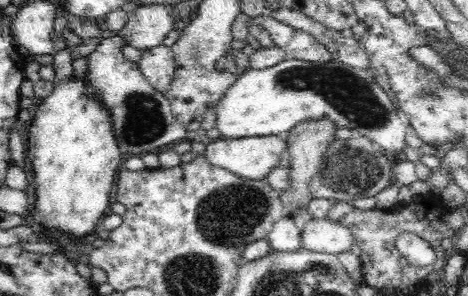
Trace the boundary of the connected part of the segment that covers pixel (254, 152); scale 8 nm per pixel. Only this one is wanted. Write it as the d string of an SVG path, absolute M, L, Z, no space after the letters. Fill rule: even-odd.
M286 134L239 139L215 139L206 145L205 158L215 167L225 169L243 179L261 180L269 176L273 168L280 165L280 159L287 156Z

